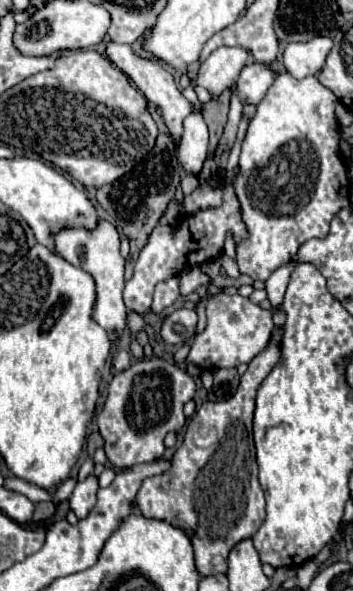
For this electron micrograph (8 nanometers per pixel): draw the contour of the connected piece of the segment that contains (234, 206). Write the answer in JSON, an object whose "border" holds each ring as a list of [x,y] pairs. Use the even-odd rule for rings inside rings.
{"border":[[[239,167],[233,169],[231,173],[231,183],[223,187],[223,203],[219,207],[207,207],[207,209],[199,209],[195,213],[189,213],[187,217],[183,217],[179,221],[179,225],[157,225],[143,251],[139,253],[137,261],[135,261],[135,273],[133,277],[125,283],[125,307],[133,309],[137,313],[145,313],[151,307],[153,301],[153,289],[157,283],[167,281],[171,277],[181,275],[185,269],[201,265],[203,261],[211,261],[221,257],[223,253],[223,245],[227,239],[227,233],[233,233],[235,243],[241,243],[243,239],[249,237],[247,225],[241,219],[241,203],[235,195],[235,177],[239,173]]]}

